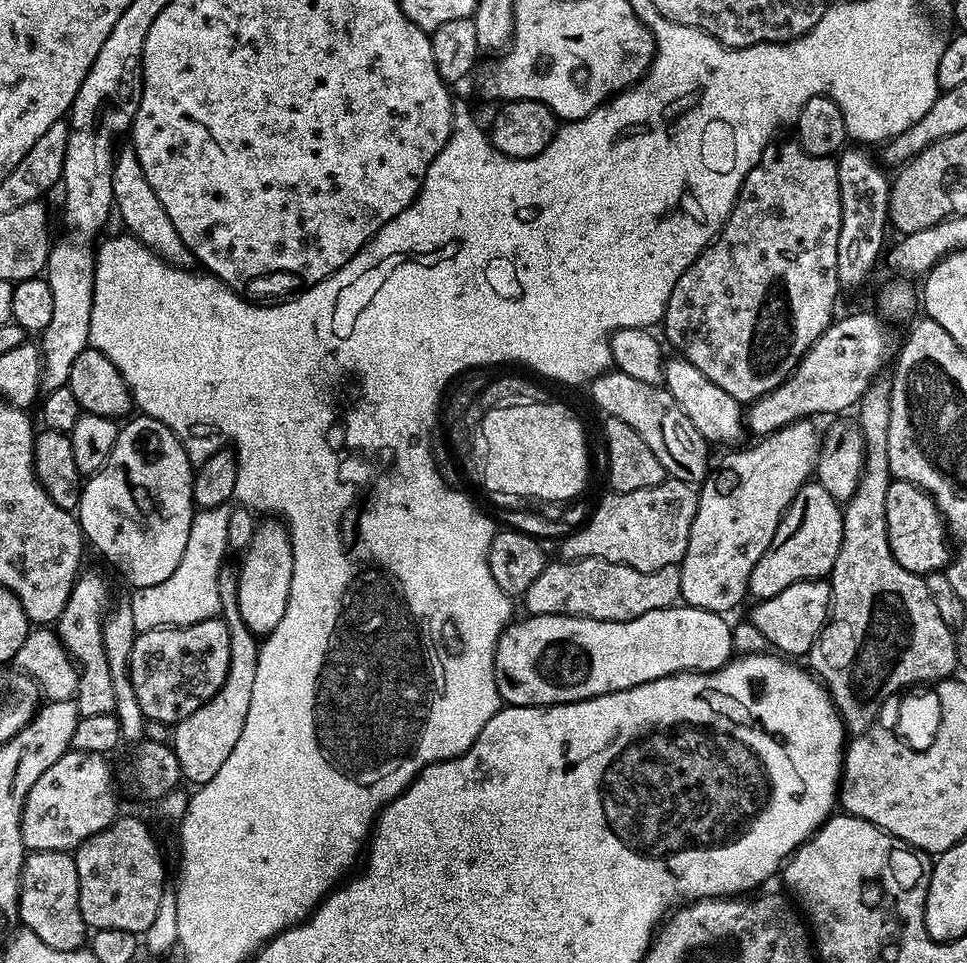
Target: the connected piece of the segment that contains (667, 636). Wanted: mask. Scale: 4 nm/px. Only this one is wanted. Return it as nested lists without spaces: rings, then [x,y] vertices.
[[[673,606],[662,610],[650,610],[650,614],[642,614],[638,618],[626,622],[606,622],[605,620],[595,620],[585,616],[534,616],[528,614],[523,618],[525,620],[513,619],[496,643],[496,685],[500,691],[501,701],[513,708],[538,708],[550,704],[573,704],[579,700],[589,700],[595,696],[601,696],[607,692],[617,692],[634,686],[642,686],[646,682],[654,682],[658,678],[666,678],[679,672],[713,672],[728,663],[734,656],[734,651],[732,652],[732,628],[724,621],[727,619],[721,613],[702,610],[701,608]]]

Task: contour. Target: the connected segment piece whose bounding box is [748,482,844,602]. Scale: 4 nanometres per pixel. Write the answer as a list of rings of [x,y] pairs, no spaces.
[[[809,482],[801,486],[798,494],[794,494],[794,498],[790,502],[790,506],[784,511],[784,517],[780,520],[778,530],[774,530],[774,538],[770,542],[770,546],[766,550],[766,554],[762,554],[762,558],[758,558],[758,566],[754,566],[754,570],[750,574],[750,582],[748,583],[748,596],[753,601],[769,600],[774,598],[774,594],[782,594],[782,590],[786,590],[786,586],[794,586],[803,580],[822,580],[831,573],[834,566],[834,558],[838,558],[838,546],[842,546],[842,518],[844,513],[841,505],[834,498],[830,498],[830,494],[826,490],[822,490],[822,486],[815,482]]]

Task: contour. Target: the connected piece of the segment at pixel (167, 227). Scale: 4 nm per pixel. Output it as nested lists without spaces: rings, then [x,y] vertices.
[[[126,144],[125,147],[123,145],[117,149],[114,170],[111,171],[111,181],[115,196],[113,205],[118,213],[118,218],[120,216],[126,226],[125,231],[136,240],[143,242],[146,247],[169,264],[176,267],[187,267],[194,257],[182,242],[170,216],[163,209],[162,202],[151,189],[150,182],[146,181],[136,150],[131,145]]]

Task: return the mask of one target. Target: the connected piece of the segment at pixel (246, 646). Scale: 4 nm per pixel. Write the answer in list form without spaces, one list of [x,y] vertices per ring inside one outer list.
[[[225,564],[219,570],[217,581],[220,618],[227,626],[230,636],[230,664],[225,682],[212,699],[175,724],[172,740],[170,739],[170,746],[179,760],[181,777],[187,783],[192,783],[192,786],[210,782],[218,774],[234,746],[238,744],[250,710],[260,642],[256,634],[242,621],[241,611],[238,610],[238,576],[235,567]]]

